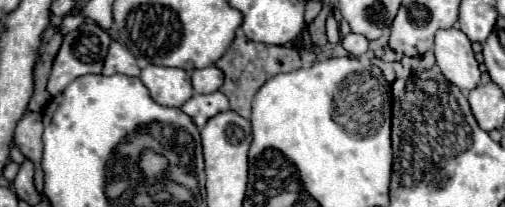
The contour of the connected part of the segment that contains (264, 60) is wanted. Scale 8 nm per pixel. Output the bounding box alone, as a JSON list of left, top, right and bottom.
[215,30,301,118]

